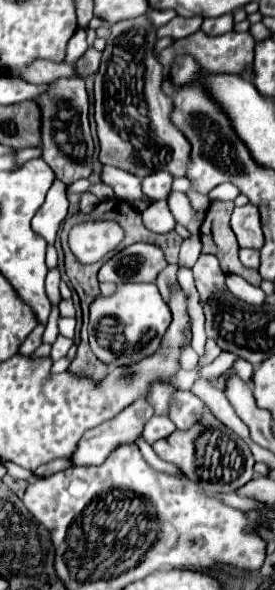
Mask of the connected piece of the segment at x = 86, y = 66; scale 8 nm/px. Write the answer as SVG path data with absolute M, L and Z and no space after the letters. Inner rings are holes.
M89 47L89 51L85 53L85 57L77 63L77 71L81 77L87 77L89 73L95 73L99 69L99 59L101 59L101 53L93 47Z

